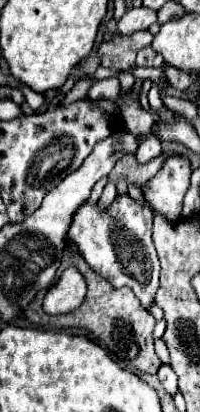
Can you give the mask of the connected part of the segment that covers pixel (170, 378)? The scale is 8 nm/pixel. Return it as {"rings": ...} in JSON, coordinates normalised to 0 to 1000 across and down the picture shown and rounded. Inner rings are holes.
{"rings":[[[805,886],[795,891],[795,905],[785,905],[805,934],[825,949],[845,949],[855,959],[875,959],[895,944],[885,944],[885,910],[865,905],[865,896],[845,886]]]}

